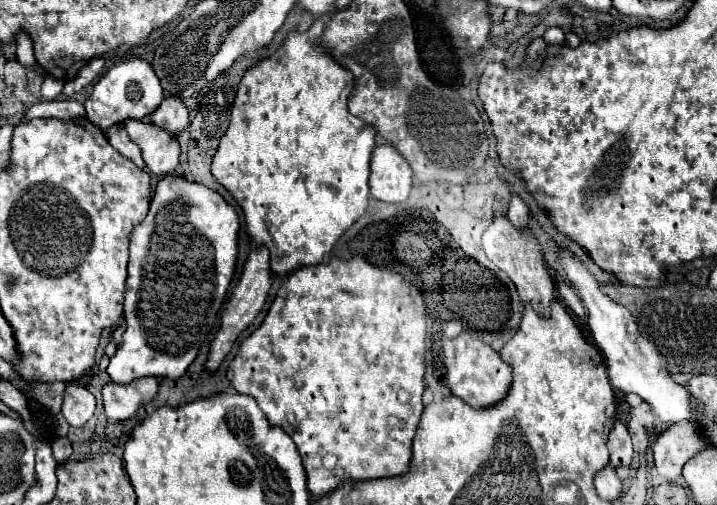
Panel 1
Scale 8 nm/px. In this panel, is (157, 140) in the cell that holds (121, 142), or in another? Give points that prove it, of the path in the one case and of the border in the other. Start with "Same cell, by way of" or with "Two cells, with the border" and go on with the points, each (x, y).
Two cells, with the border (122, 124), (129, 137), (139, 146), (146, 169)

